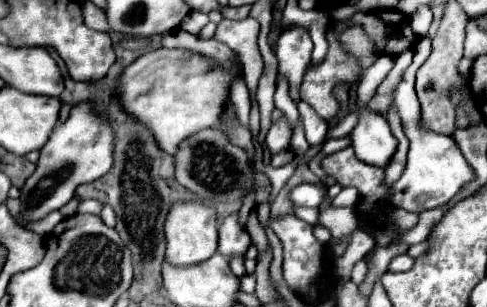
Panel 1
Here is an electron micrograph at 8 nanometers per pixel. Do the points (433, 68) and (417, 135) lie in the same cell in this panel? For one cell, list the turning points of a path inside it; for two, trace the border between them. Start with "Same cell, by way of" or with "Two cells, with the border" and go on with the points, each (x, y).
Two cells, with the border (432, 41), (432, 53), (429, 54), (426, 62), (418, 69), (415, 76), (415, 90), (421, 105), (421, 122), (427, 130), (452, 136)

